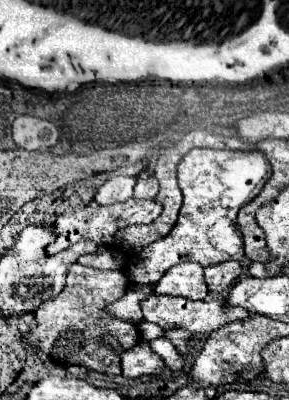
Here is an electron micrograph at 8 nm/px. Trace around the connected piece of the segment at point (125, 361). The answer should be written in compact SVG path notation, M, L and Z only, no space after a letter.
M148 342L136 344L132 350L120 350L122 374L128 378L138 378L142 374L158 374L164 366L164 360L152 352Z

